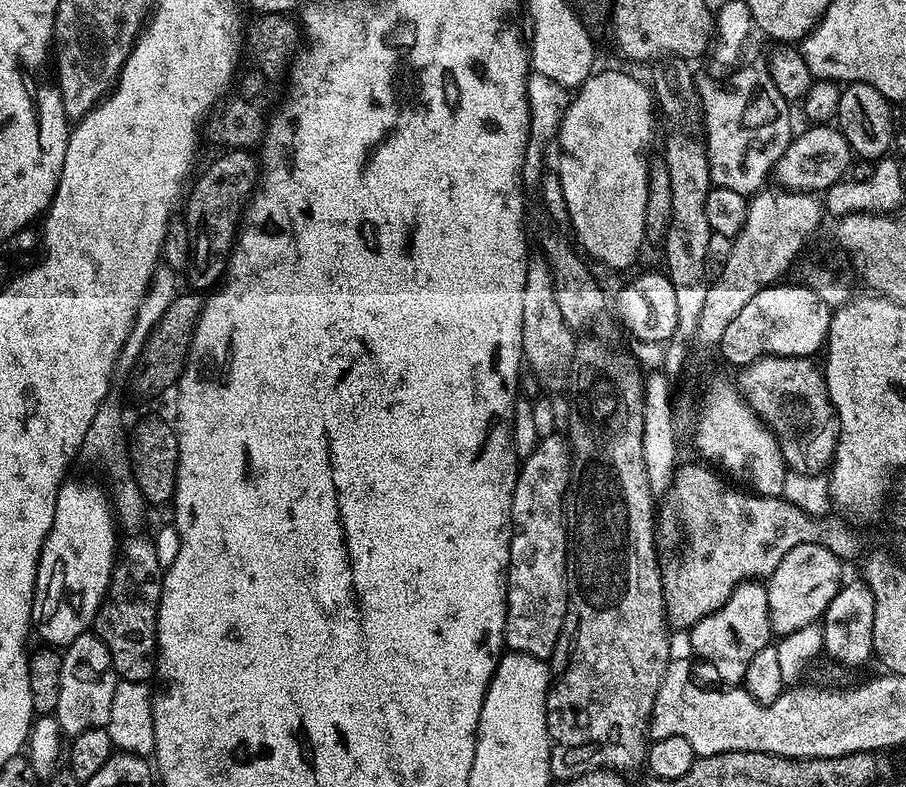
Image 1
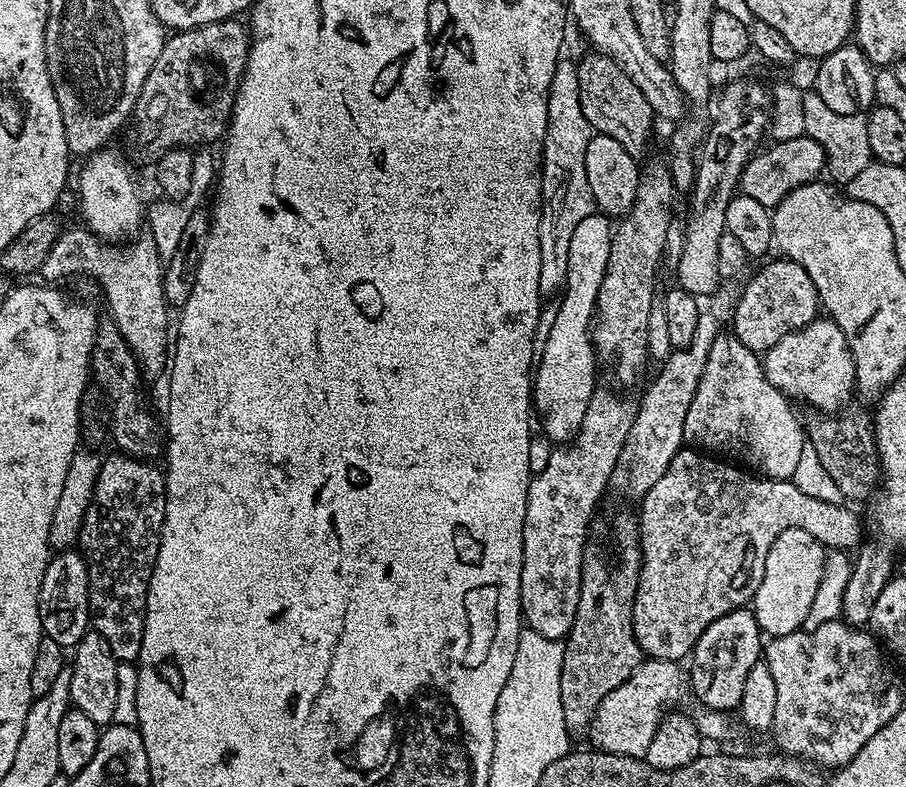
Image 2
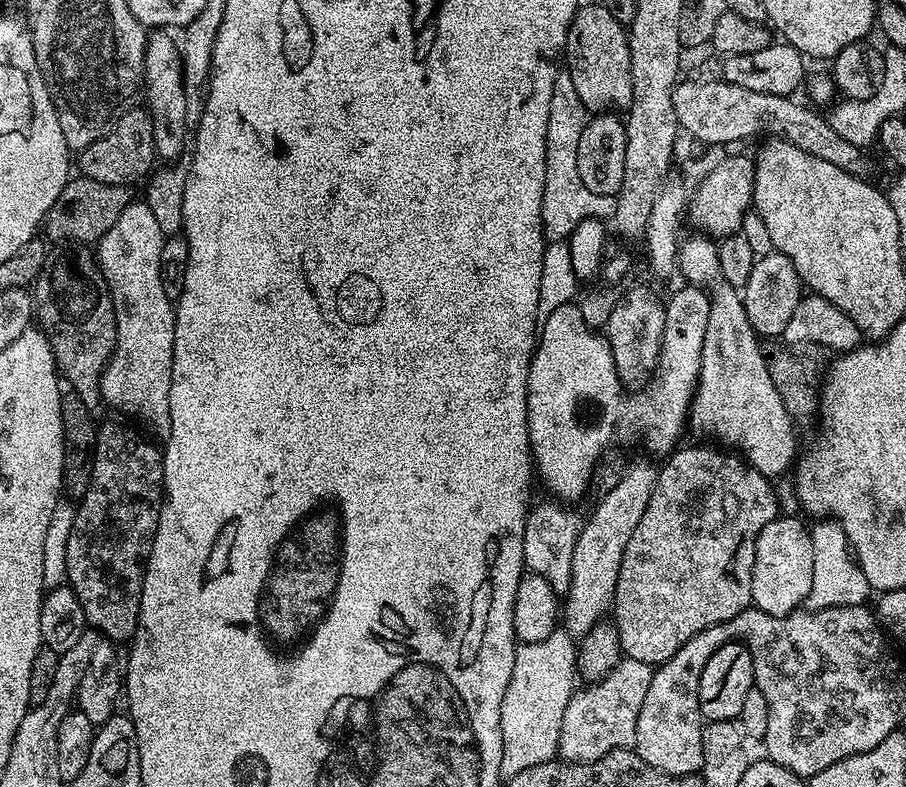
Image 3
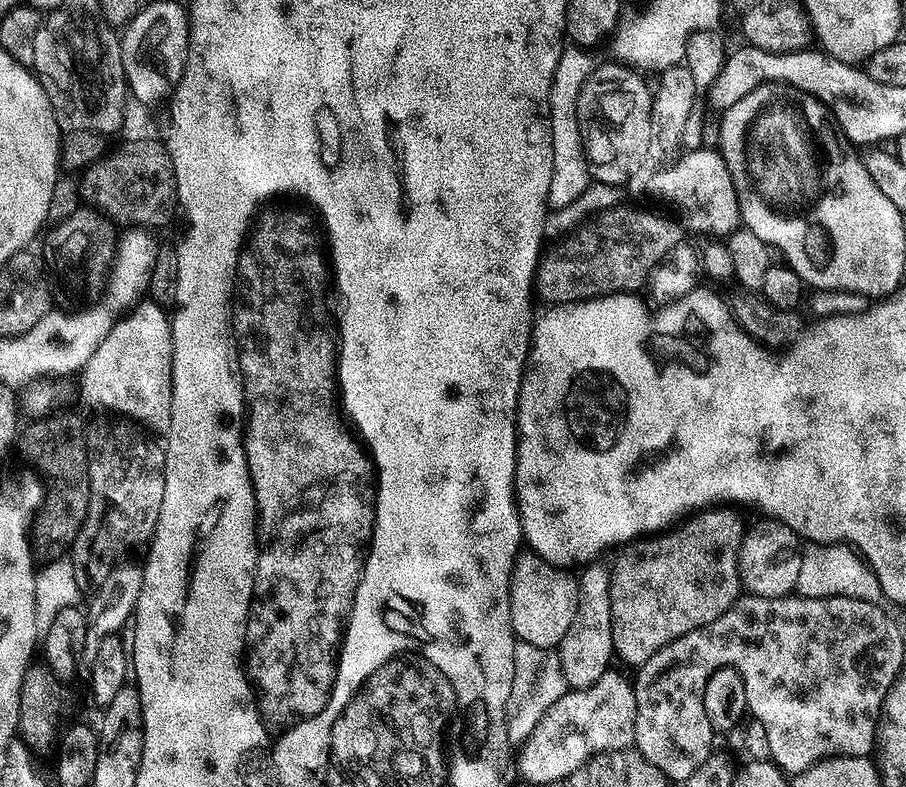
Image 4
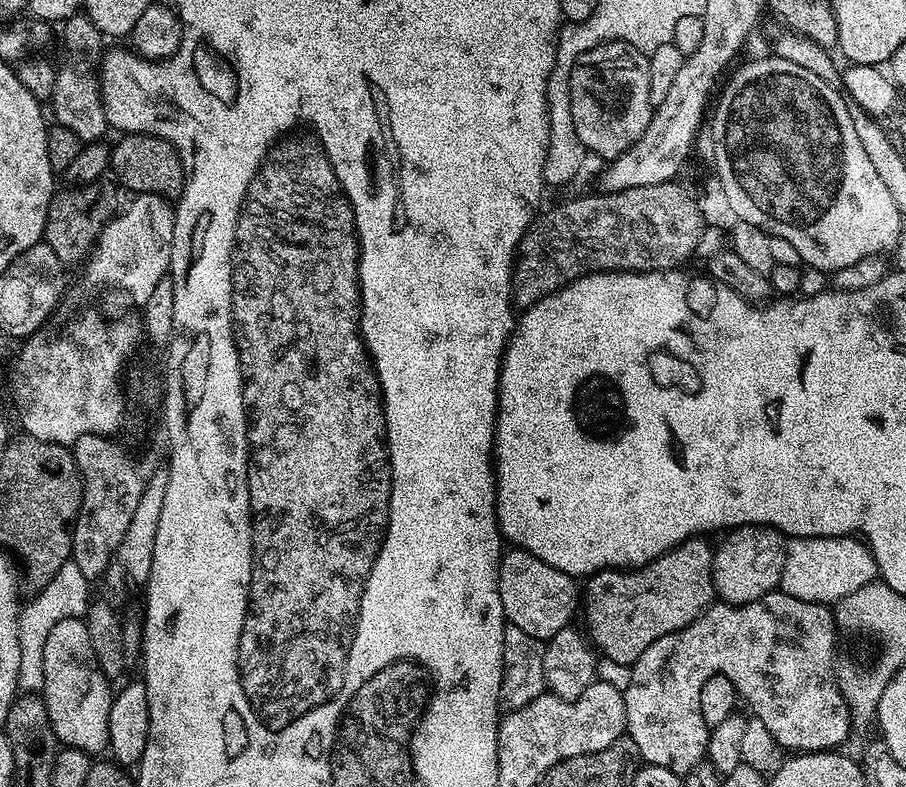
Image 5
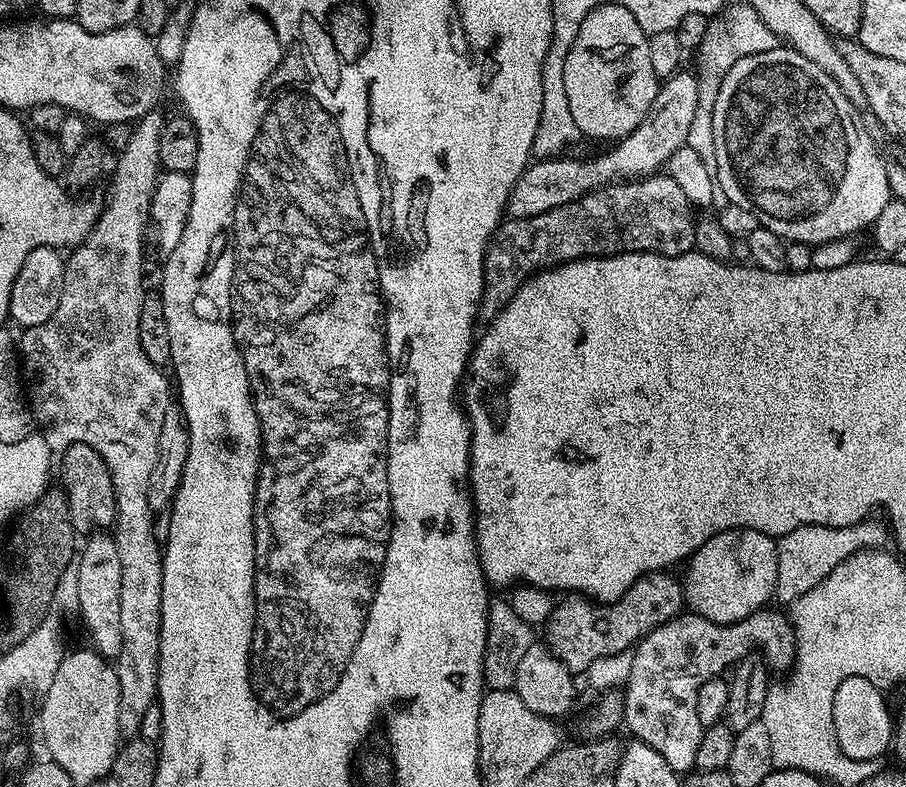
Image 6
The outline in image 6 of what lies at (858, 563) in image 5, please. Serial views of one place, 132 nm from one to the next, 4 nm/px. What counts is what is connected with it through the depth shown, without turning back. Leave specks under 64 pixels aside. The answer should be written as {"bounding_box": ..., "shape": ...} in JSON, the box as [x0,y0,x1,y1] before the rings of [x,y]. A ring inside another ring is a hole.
{"bounding_box":[775,518,890,606],"shape":[[[865,518],[850,526],[798,526],[798,530],[790,530],[785,536],[779,537],[778,550],[778,582],[776,583],[775,599],[781,605],[790,606],[806,590],[814,590],[822,578],[826,578],[846,558],[854,553],[871,548],[884,548],[890,540],[890,528],[880,520]],[[887,542],[887,543],[886,543]],[[784,603],[784,604],[783,604]]]}

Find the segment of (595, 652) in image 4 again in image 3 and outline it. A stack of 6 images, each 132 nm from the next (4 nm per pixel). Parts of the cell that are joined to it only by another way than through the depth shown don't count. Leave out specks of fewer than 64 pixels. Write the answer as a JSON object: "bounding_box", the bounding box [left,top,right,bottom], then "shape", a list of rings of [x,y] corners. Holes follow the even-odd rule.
{"bounding_box":[562,460,657,638],"shape":[[[644,460],[634,461],[621,474],[620,481],[601,498],[592,517],[583,521],[578,542],[574,546],[570,586],[562,602],[562,624],[572,637],[583,638],[605,619],[604,611],[613,607],[622,554],[626,554],[626,542],[630,542],[650,502],[650,494],[654,494],[657,471],[657,465],[647,464]]]}

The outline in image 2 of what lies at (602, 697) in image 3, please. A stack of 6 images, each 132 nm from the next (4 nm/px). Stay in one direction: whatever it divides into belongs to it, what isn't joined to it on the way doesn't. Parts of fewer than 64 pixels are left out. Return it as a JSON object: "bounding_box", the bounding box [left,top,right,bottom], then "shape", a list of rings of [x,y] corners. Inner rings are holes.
{"bounding_box":[590,658,680,757],"shape":[[[648,658],[640,663],[630,679],[602,698],[590,725],[596,743],[593,745],[602,752],[647,757],[650,742],[654,742],[654,734],[669,707],[668,699],[680,692],[680,667],[675,660]]]}

